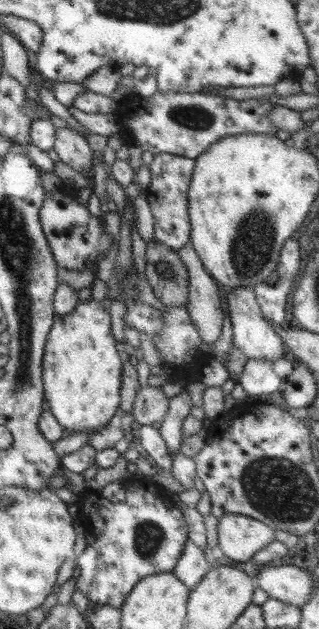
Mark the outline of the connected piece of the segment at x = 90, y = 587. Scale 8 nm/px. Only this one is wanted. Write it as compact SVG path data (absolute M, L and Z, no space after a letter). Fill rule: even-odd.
M156 483L128 489L125 500L120 503L106 501L101 496L96 496L96 501L98 509L94 509L94 515L82 515L88 525L88 533L90 523L94 523L95 542L80 547L74 558L76 566L80 567L75 591L82 591L90 606L111 605L120 609L130 590L142 578L154 573L173 573L189 538L189 531L184 514L169 495L164 495L162 511L162 497ZM136 515L140 515L140 521L158 523L138 523Z

